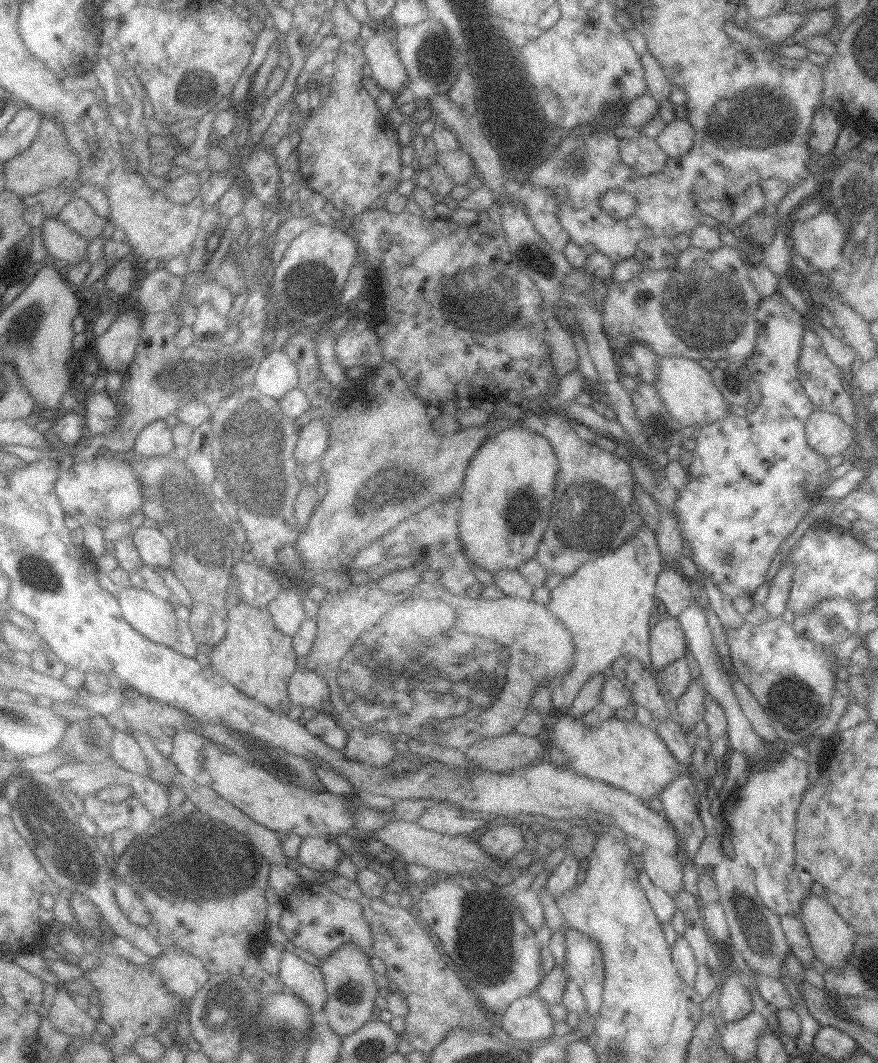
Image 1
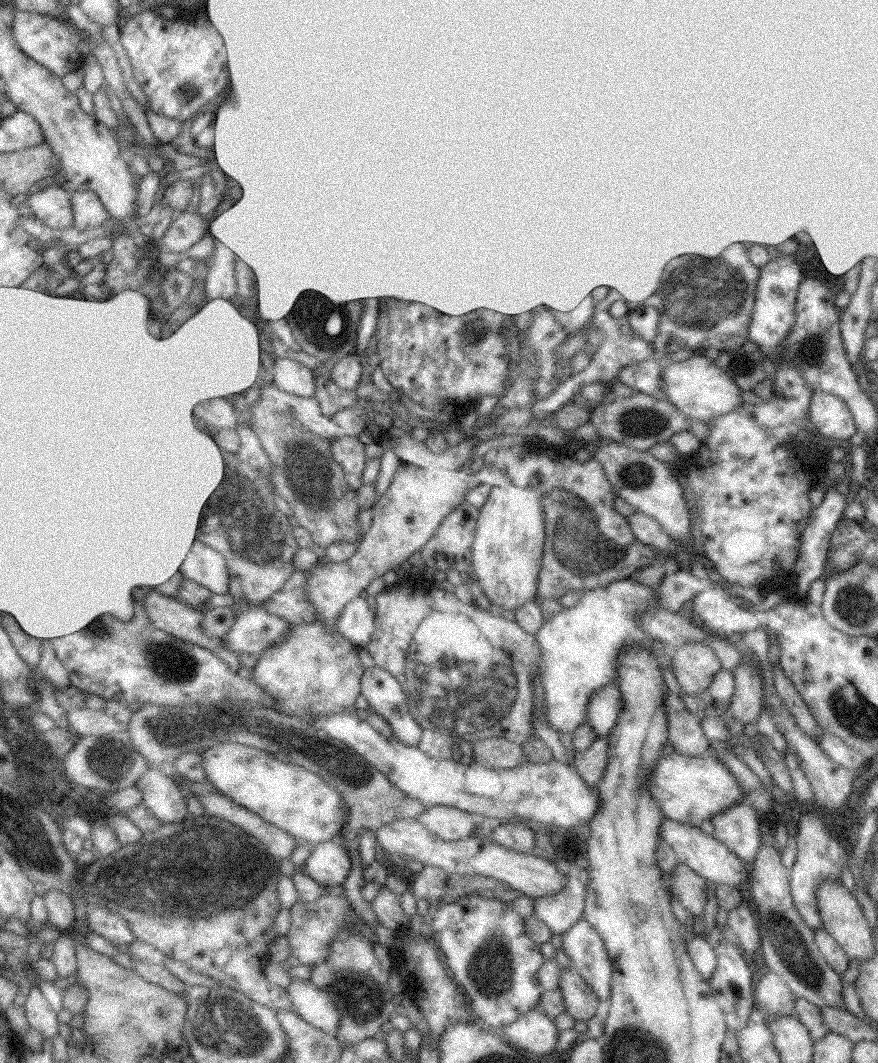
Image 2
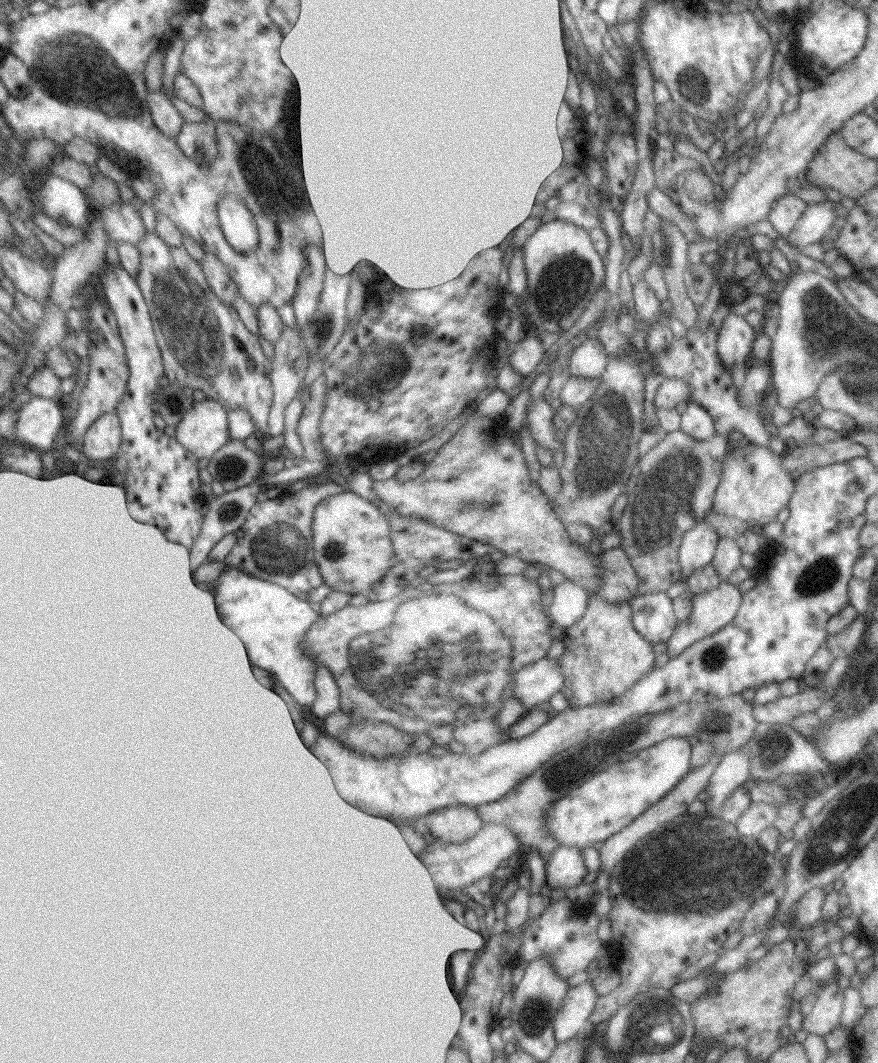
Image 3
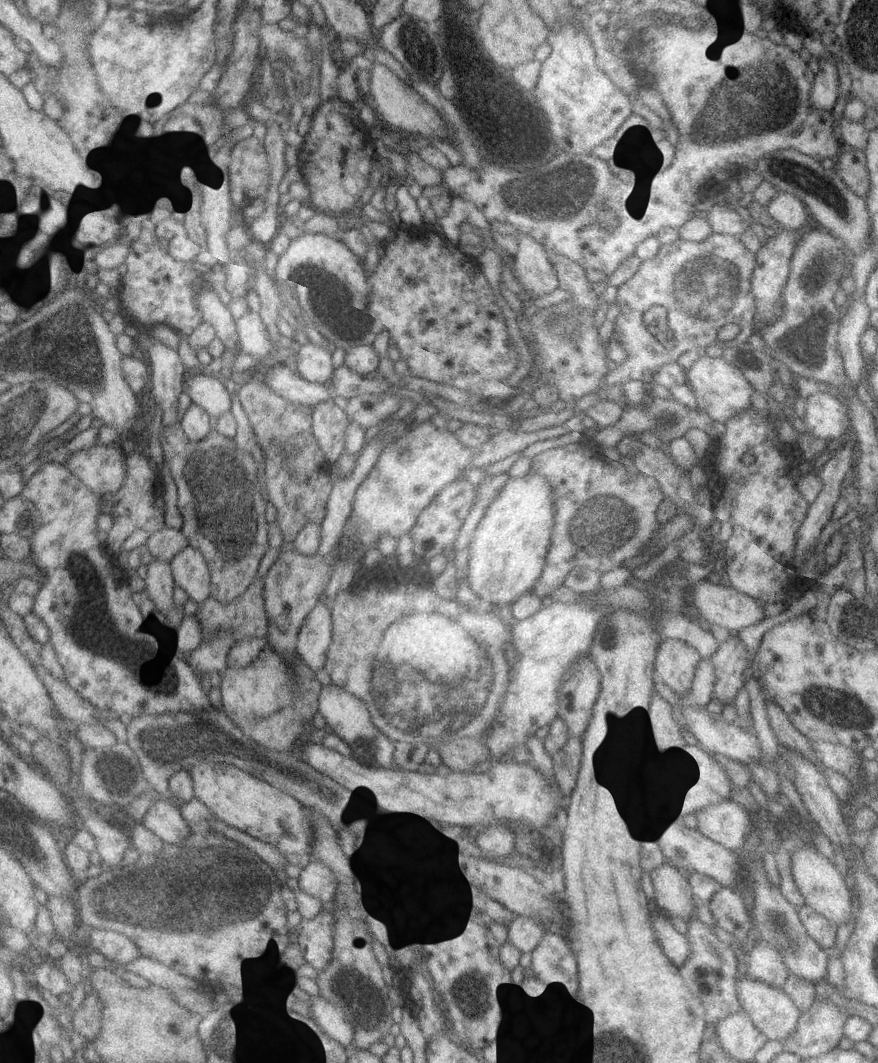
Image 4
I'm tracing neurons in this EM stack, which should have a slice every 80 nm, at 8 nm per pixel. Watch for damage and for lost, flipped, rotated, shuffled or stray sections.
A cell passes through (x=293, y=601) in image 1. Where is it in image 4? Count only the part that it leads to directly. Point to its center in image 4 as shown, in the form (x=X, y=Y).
(x=315, y=641)

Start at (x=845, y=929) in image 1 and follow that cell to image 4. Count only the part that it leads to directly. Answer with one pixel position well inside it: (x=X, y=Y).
(x=825, y=890)

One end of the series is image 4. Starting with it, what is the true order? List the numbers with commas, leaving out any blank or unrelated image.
4, 2, 3, 1

